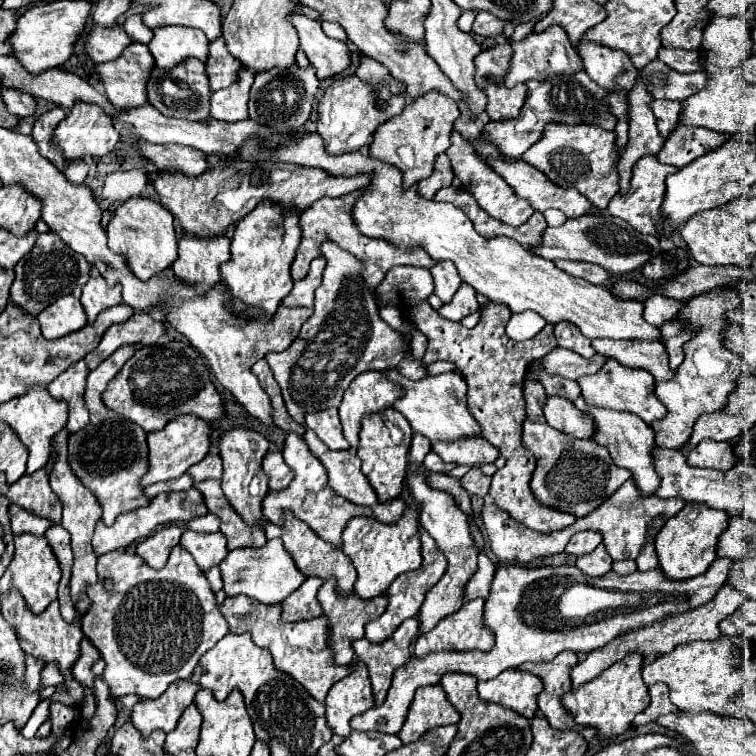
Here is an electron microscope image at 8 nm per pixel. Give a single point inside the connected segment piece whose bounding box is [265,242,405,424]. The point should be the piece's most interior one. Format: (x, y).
(346, 336)

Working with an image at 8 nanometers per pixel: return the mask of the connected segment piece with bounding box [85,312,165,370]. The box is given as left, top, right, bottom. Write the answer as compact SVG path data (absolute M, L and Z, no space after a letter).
M135 312L133 318L113 324L101 338L99 346L93 350L93 354L85 356L85 364L89 370L95 370L105 358L109 358L117 348L121 346L151 346L155 344L165 332L165 326L157 320L153 320L147 312Z

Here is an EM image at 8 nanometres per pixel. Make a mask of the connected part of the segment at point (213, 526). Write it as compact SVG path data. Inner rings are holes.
M207 514L203 518L197 518L197 520L191 520L187 522L187 528L191 530L197 530L197 532L219 532L219 518L213 516L213 514Z

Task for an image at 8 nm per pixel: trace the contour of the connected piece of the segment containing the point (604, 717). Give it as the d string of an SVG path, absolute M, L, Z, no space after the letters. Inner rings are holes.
M631 652L613 666L609 666L607 670L603 670L597 678L585 682L577 690L569 690L561 698L561 702L575 716L575 722L595 728L599 736L611 738L623 734L625 730L629 730L635 714L643 712L649 706L649 694L641 678L641 668L643 668L643 656Z

